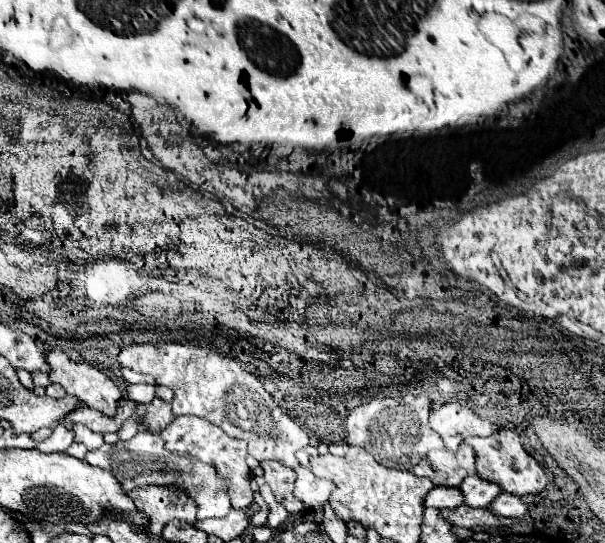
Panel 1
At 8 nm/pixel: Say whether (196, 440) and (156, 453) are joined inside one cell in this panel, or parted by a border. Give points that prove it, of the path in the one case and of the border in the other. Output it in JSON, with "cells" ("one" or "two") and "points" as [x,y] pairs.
{"cells":"two","points":[[158,433],[159,437],[164,441],[166,450],[169,450],[172,454],[211,465],[215,469],[215,475],[222,481],[222,488]]}

